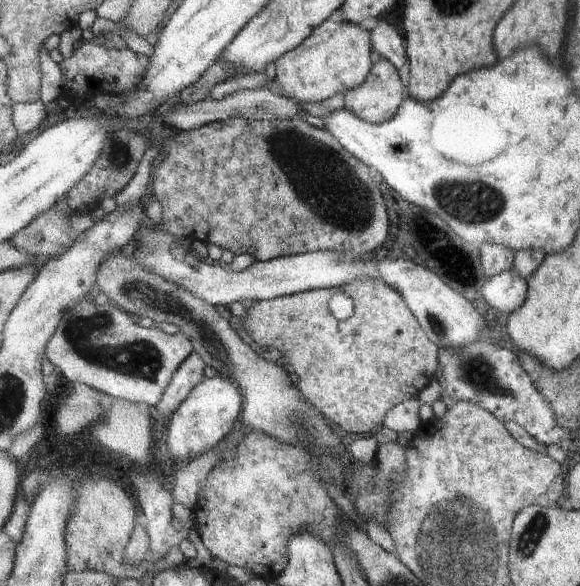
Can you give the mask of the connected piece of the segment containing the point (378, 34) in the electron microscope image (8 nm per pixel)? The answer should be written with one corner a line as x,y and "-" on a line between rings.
379,22
375,28
371,29
371,42
373,51
376,51
381,59
392,62
407,85
409,57
406,53
406,37
402,37
396,31
396,27
390,23

